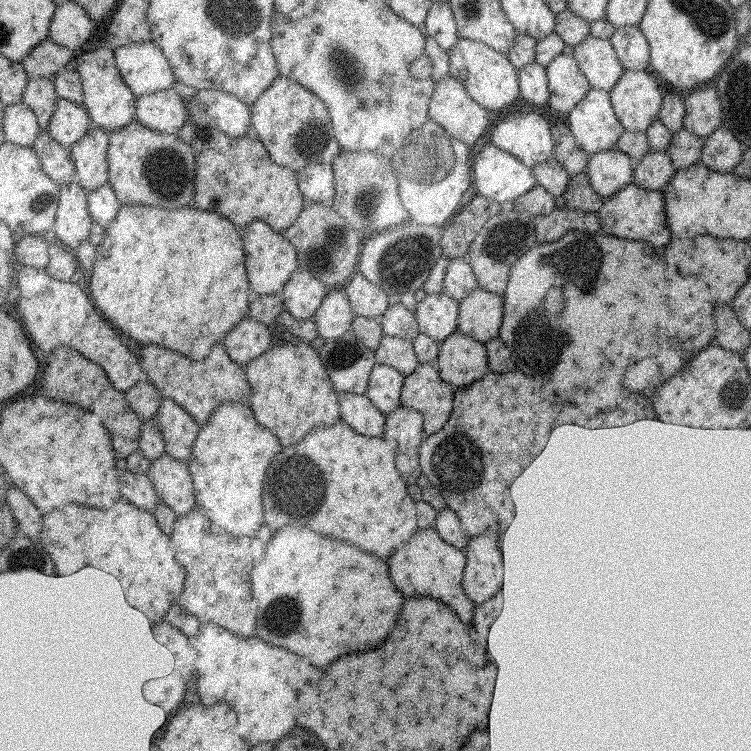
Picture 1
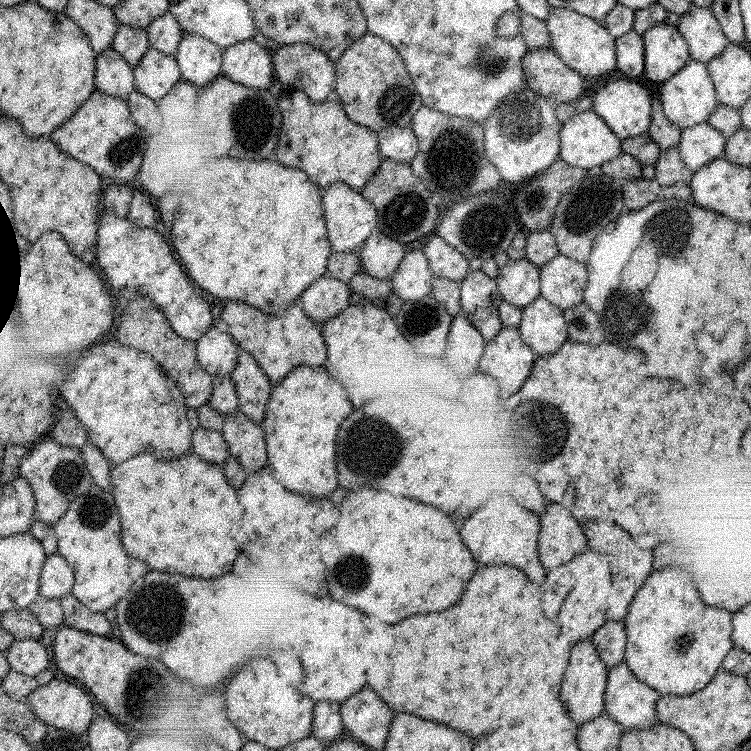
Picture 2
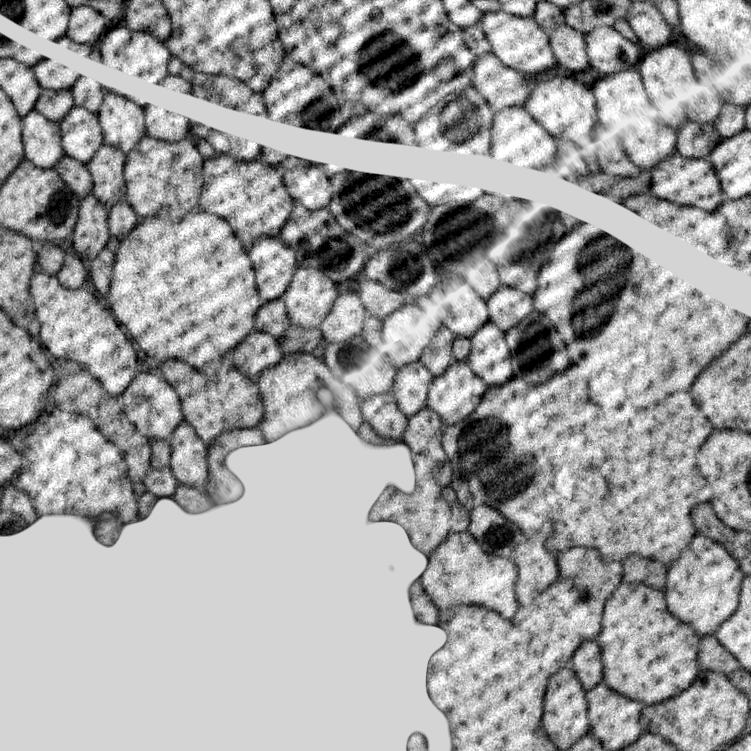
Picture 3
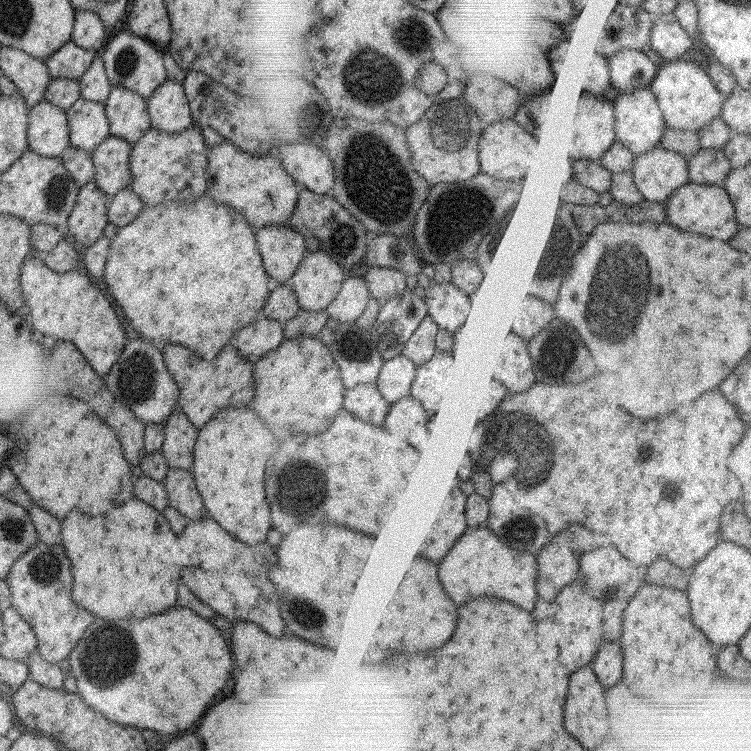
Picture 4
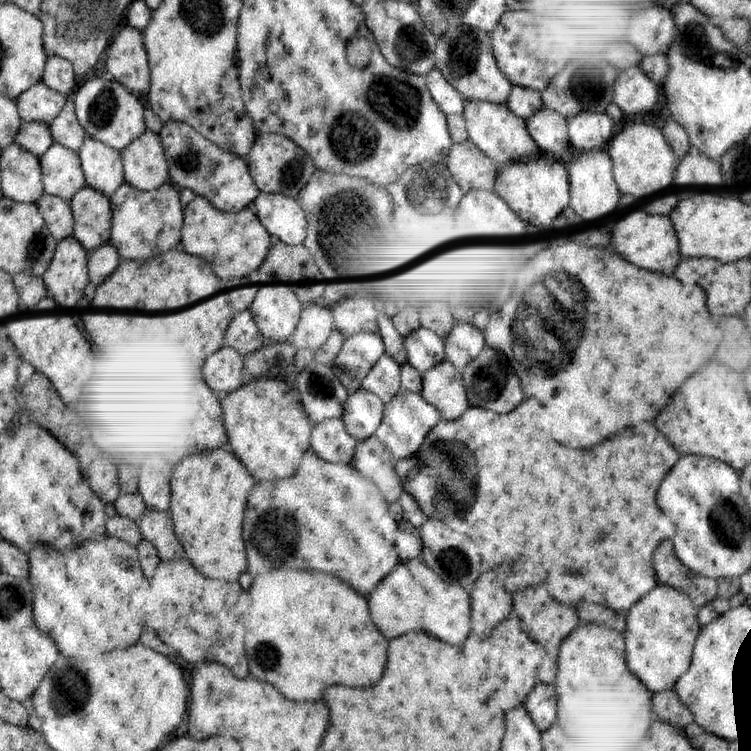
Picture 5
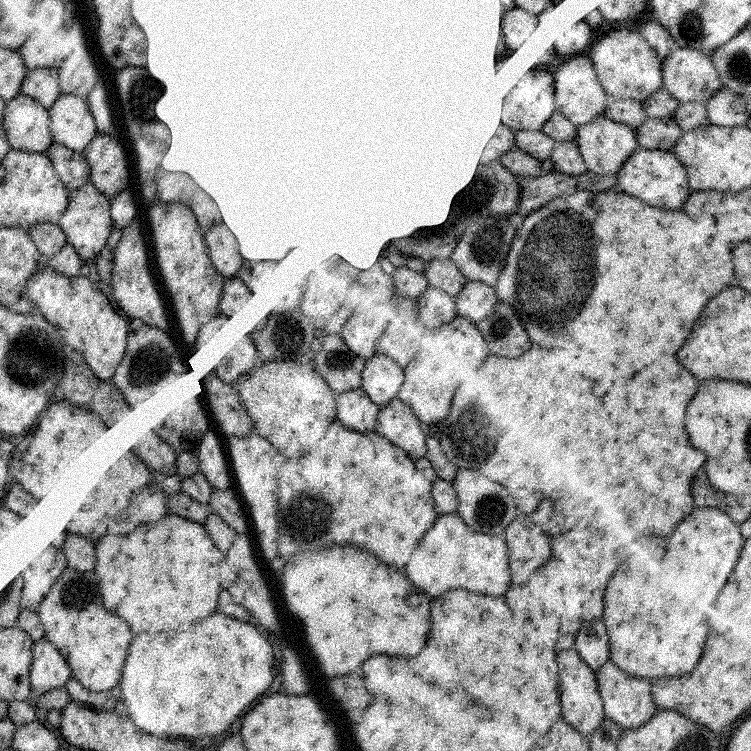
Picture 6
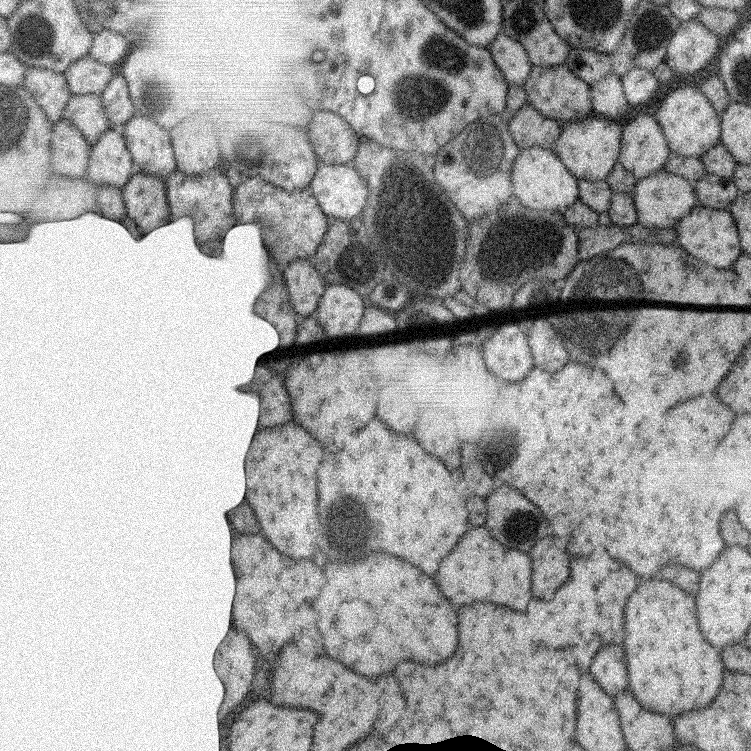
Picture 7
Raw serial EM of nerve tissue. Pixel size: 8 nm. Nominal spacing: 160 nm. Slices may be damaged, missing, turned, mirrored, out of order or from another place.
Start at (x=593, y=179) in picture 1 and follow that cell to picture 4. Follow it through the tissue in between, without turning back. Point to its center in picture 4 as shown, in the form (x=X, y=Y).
(x=656, y=174)

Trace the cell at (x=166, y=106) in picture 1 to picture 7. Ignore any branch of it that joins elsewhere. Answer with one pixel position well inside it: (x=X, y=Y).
(x=196, y=145)

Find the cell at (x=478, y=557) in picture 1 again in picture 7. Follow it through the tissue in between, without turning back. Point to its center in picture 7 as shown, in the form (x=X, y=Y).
(x=550, y=564)

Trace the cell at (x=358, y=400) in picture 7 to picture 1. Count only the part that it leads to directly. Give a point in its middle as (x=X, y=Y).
(x=291, y=394)

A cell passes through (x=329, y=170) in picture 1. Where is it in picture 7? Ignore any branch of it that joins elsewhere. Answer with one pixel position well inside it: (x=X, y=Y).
(x=341, y=192)

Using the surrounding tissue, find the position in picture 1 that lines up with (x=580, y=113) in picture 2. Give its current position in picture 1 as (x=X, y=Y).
(x=497, y=150)

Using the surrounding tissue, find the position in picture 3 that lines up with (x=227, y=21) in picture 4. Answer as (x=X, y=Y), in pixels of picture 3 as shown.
(x=240, y=21)

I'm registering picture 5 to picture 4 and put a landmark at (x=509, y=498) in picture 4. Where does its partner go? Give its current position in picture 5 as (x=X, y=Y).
(x=440, y=524)

